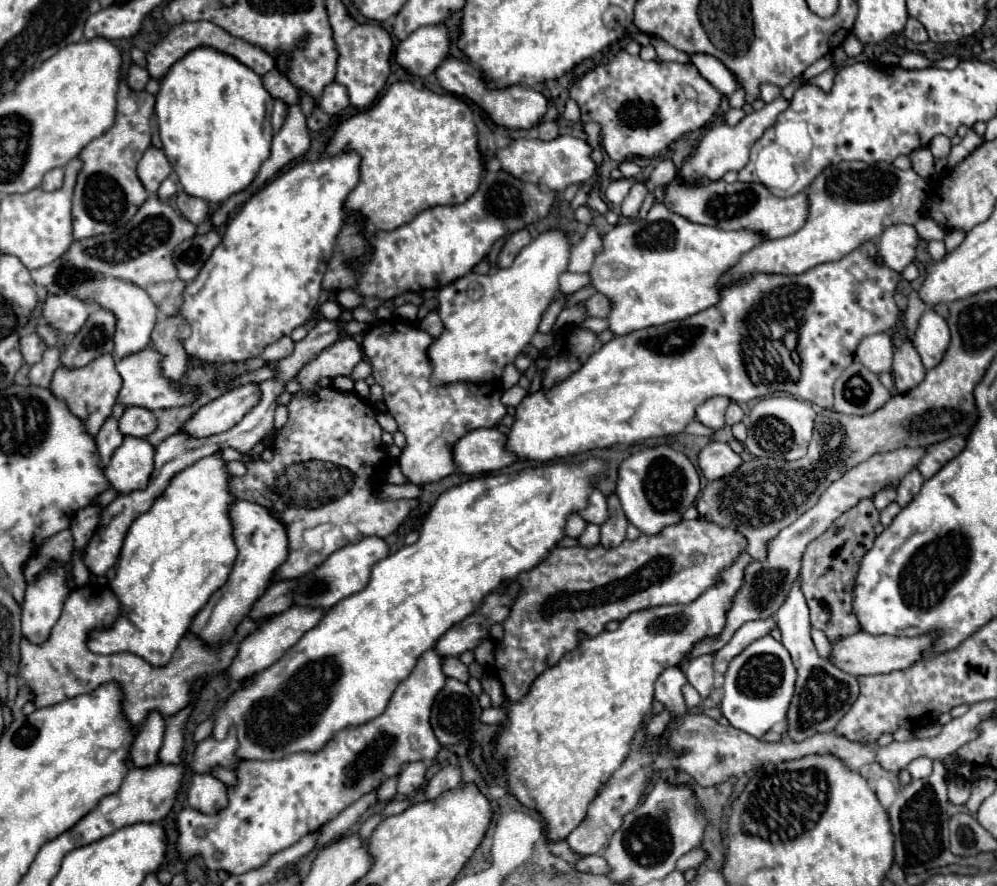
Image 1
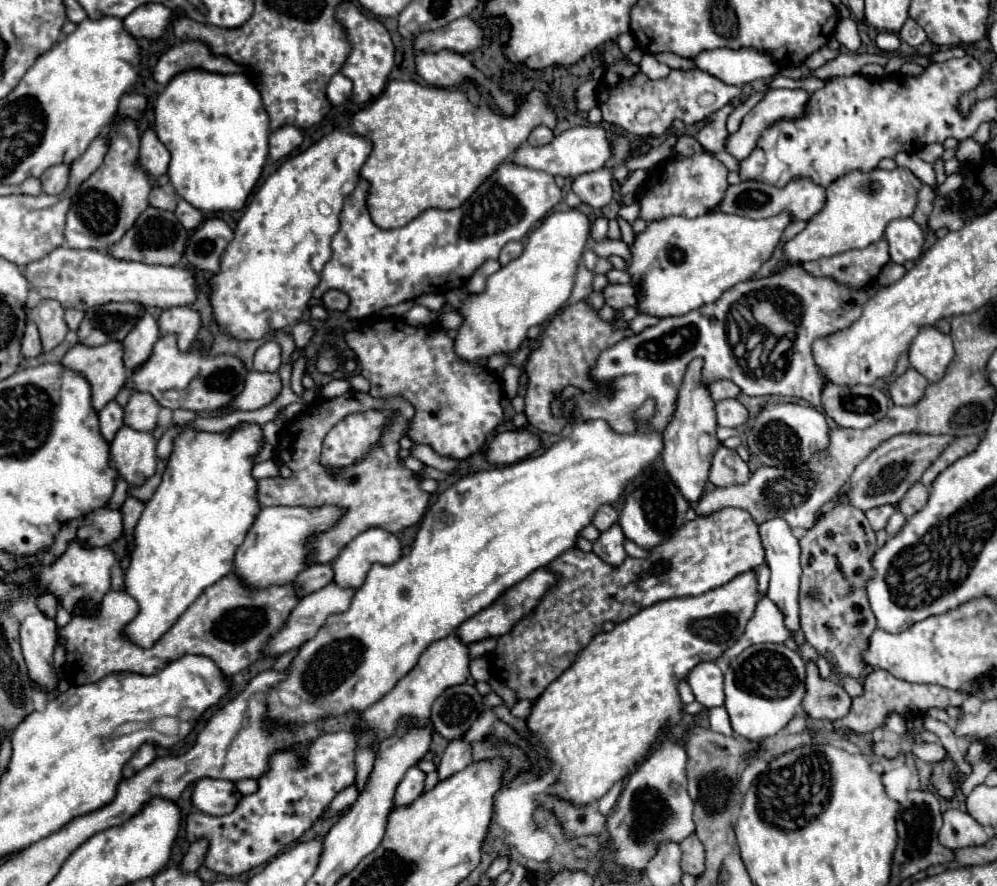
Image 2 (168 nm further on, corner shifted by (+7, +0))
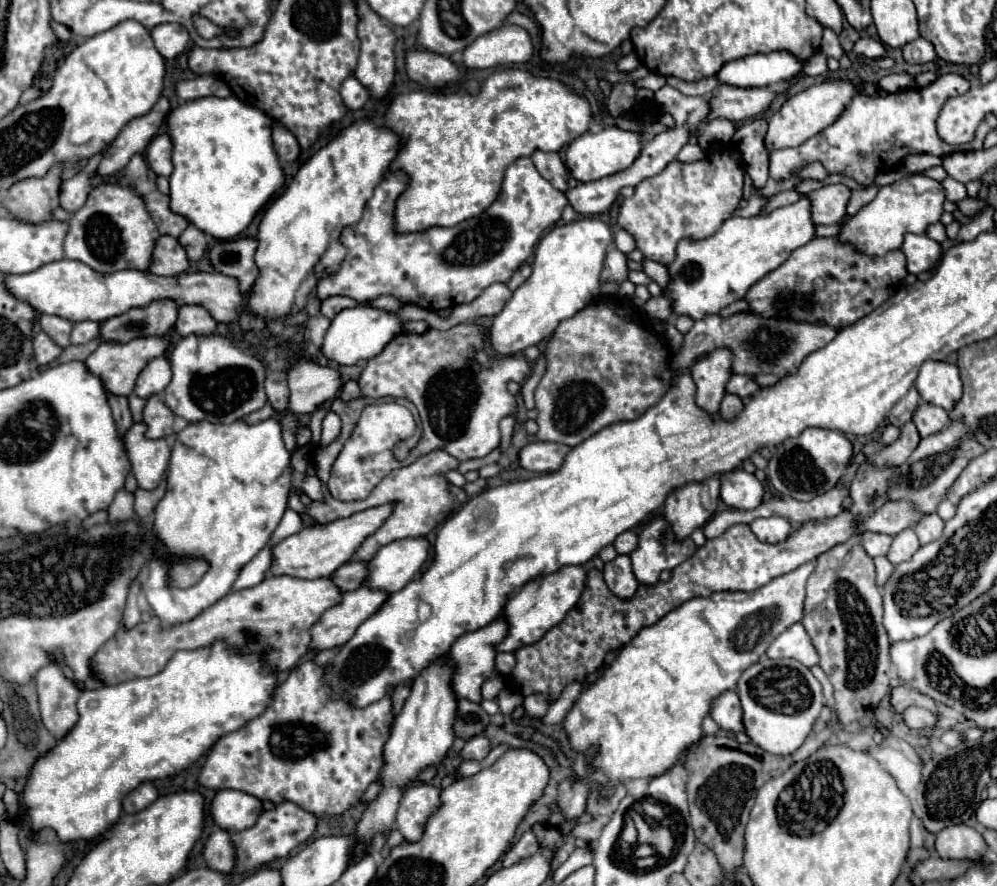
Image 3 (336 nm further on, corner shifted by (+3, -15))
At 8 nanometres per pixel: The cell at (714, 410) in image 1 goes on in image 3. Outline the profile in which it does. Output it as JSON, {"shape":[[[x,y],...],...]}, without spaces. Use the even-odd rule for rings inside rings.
{"shape":[[[732,375],[732,379],[726,385],[726,393],[734,393],[738,397],[752,397],[760,387],[754,383],[752,377],[748,375]]]}

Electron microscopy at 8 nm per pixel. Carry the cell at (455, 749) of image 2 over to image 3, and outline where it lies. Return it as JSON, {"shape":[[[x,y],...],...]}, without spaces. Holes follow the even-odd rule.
{"shape":[[[476,735],[474,739],[468,739],[468,743],[462,749],[464,759],[484,759],[490,751],[492,743],[486,735]]]}

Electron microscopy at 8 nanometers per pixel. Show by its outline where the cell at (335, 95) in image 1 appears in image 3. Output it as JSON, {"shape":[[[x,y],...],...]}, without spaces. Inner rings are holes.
{"shape":[[[350,75],[344,79],[344,83],[340,87],[340,95],[342,95],[348,109],[360,109],[368,101],[370,91],[354,75]]]}

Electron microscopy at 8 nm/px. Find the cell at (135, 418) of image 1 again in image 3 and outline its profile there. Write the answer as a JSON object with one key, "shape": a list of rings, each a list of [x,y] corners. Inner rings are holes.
{"shape":[[[152,395],[144,409],[144,423],[148,425],[146,437],[160,439],[174,435],[174,417],[176,415],[166,407],[166,403],[162,403],[162,399],[158,395]]]}

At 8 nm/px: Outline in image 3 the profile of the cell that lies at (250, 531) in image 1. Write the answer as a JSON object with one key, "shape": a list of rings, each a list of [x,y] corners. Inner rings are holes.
{"shape":[[[380,505],[372,507],[360,513],[354,513],[346,519],[336,519],[326,525],[316,527],[304,527],[300,533],[284,539],[280,545],[272,549],[272,575],[290,575],[300,579],[316,579],[316,577],[328,577],[332,575],[340,565],[348,563],[356,549],[362,545],[366,537],[370,537],[382,523],[392,515],[394,505]]]}

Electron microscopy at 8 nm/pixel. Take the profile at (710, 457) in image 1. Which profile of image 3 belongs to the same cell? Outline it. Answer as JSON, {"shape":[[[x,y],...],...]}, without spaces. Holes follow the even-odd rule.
{"shape":[[[736,469],[722,477],[720,497],[728,507],[748,511],[762,503],[764,487],[754,475],[746,473],[744,469]]]}

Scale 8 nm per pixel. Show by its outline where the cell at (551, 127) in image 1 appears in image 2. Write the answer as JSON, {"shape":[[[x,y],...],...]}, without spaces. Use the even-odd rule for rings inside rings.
{"shape":[[[538,126],[538,128],[534,128],[534,130],[530,132],[528,144],[530,144],[530,146],[544,146],[544,144],[548,144],[552,138],[554,138],[554,134],[552,134],[550,128]]]}

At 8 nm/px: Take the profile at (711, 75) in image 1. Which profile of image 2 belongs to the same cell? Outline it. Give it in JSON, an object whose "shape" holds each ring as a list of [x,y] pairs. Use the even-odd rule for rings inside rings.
{"shape":[[[728,48],[700,52],[694,58],[694,64],[712,76],[718,76],[718,80],[724,84],[734,86],[744,86],[754,80],[768,80],[778,72],[778,66],[768,54],[748,48],[742,48],[738,52]]]}

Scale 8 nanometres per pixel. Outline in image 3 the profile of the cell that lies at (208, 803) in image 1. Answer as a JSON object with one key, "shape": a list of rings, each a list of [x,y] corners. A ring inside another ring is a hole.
{"shape":[[[224,789],[214,795],[210,811],[216,825],[234,833],[254,827],[258,815],[264,813],[264,807],[262,801],[254,795],[248,795],[244,791]]]}

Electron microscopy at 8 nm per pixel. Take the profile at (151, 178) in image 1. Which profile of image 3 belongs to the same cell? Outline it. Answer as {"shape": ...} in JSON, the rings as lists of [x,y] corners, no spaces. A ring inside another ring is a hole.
{"shape":[[[156,135],[152,139],[152,143],[146,149],[146,161],[150,165],[150,169],[156,175],[164,175],[170,177],[174,165],[172,165],[172,143],[170,143],[170,135]]]}

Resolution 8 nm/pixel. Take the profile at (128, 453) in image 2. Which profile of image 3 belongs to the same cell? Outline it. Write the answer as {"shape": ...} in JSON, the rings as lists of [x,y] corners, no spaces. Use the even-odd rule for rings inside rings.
{"shape":[[[134,423],[124,435],[128,459],[132,463],[132,473],[142,489],[156,489],[162,481],[168,461],[170,445],[166,439],[148,439],[146,423]]]}

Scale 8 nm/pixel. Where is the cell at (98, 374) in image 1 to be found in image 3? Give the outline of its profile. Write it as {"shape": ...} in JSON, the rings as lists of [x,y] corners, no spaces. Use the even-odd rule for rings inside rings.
{"shape":[[[170,335],[132,339],[130,343],[100,343],[100,347],[86,359],[86,365],[94,375],[98,375],[104,381],[106,391],[114,395],[130,395],[130,391],[134,391],[136,377],[146,367],[146,363],[158,355],[164,355],[168,345],[170,345]]]}

